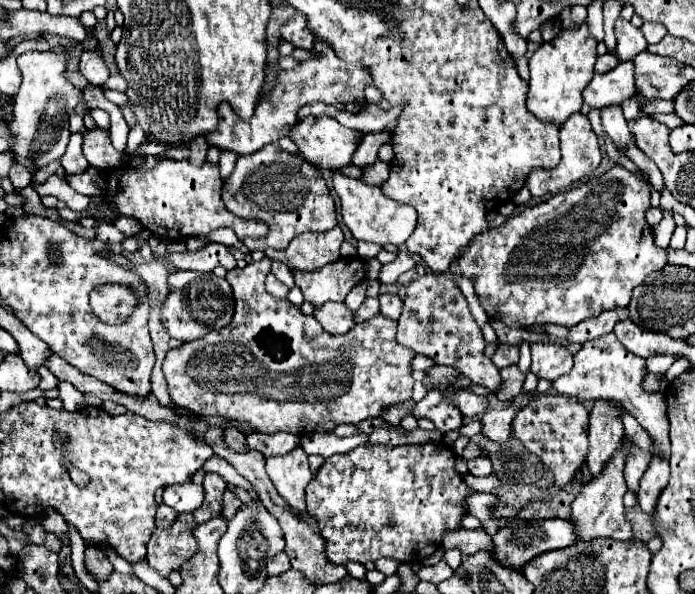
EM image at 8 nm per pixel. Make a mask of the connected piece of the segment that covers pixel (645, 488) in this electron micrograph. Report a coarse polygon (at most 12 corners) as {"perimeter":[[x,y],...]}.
{"perimeter":[[653,455],[641,477],[639,505],[653,513],[669,483],[669,461]]}

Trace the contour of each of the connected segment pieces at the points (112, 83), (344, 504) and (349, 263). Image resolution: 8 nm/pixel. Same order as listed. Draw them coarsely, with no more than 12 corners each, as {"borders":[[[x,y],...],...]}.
{"borders":[[[111,75],[103,91],[125,91],[127,83],[121,75]],[[445,443],[327,457],[331,563],[421,563],[473,493]],[[340,257],[317,271],[295,271],[315,307],[345,301],[365,279],[365,261]]]}

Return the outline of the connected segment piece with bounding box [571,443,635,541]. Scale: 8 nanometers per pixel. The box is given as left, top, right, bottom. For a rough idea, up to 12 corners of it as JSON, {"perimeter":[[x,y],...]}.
{"perimeter":[[629,447],[571,503],[579,541],[633,541],[623,515]]}

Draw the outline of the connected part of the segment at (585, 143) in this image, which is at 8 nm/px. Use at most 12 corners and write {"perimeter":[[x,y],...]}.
{"perimeter":[[589,119],[559,127],[561,163],[527,177],[531,197],[553,195],[589,175],[601,149]]}

